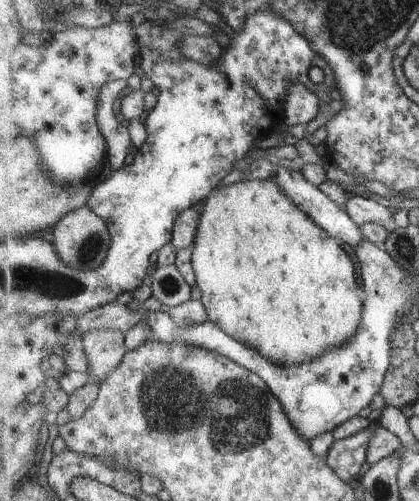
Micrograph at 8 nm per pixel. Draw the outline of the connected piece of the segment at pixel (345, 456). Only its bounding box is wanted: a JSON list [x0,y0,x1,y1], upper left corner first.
[326,428,376,481]

